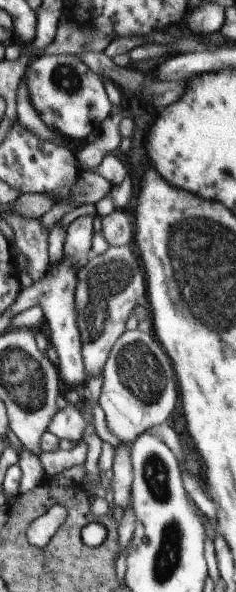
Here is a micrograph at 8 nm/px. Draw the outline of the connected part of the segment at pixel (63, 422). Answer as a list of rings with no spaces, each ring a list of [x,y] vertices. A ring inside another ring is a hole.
[[[67,406],[65,409],[57,410],[53,415],[51,425],[46,429],[60,440],[69,440],[71,443],[79,443],[83,440],[86,421],[83,411],[75,407]]]

